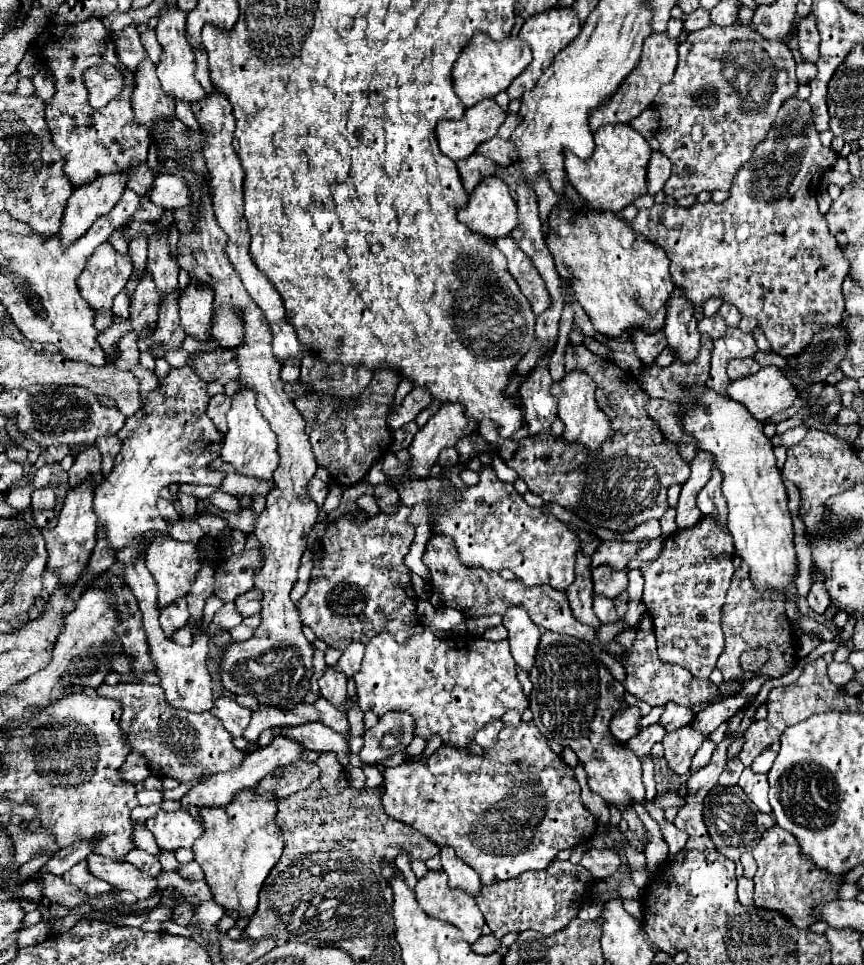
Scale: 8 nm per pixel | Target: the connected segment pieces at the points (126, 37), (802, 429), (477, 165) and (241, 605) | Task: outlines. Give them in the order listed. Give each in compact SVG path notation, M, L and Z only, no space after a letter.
M135 25L125 27L121 33L115 35L115 47L117 47L119 61L125 65L125 69L129 73L135 75L137 65L147 59L147 53L139 41L139 33L137 33Z
M799 425L799 427L795 427L795 429L789 429L789 431L785 431L785 433L781 433L781 435L773 435L773 445L775 447L793 447L793 445L797 445L803 437L805 437L805 433L807 433L807 425Z
M473 155L473 157L467 157L465 161L459 161L457 169L465 191L473 193L473 189L481 183L481 179L491 177L495 173L495 163L483 155Z
M251 589L251 591L243 593L241 597L237 597L237 601L233 601L233 603L235 603L237 611L241 613L241 617L249 617L249 615L255 615L261 611L259 601L261 601L261 593L257 589Z

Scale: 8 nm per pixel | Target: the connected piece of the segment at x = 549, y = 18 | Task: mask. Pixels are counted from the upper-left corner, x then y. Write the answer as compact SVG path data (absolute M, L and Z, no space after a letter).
M565 7L565 9L549 9L549 11L545 11L545 13L539 13L539 15L535 15L535 17L531 17L529 21L525 21L517 37L519 37L521 41L529 43L529 47L531 47L531 51L533 51L533 61L531 61L529 69L525 69L525 73L521 73L521 77L517 77L517 79L513 81L513 85L509 85L509 89L507 89L509 99L519 99L525 91L533 89L533 85L537 83L537 77L553 63L555 53L559 53L565 45L569 45L569 43L577 37L579 31L581 31L579 19L577 19L577 15L575 15L569 7Z

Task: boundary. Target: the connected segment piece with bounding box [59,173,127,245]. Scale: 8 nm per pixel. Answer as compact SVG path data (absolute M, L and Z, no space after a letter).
M111 173L97 177L95 181L85 183L73 191L61 219L61 245L71 245L77 241L97 217L113 209L125 189L125 179L125 173Z

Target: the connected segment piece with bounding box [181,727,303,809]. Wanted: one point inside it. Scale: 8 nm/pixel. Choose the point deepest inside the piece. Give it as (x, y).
(219, 790)

